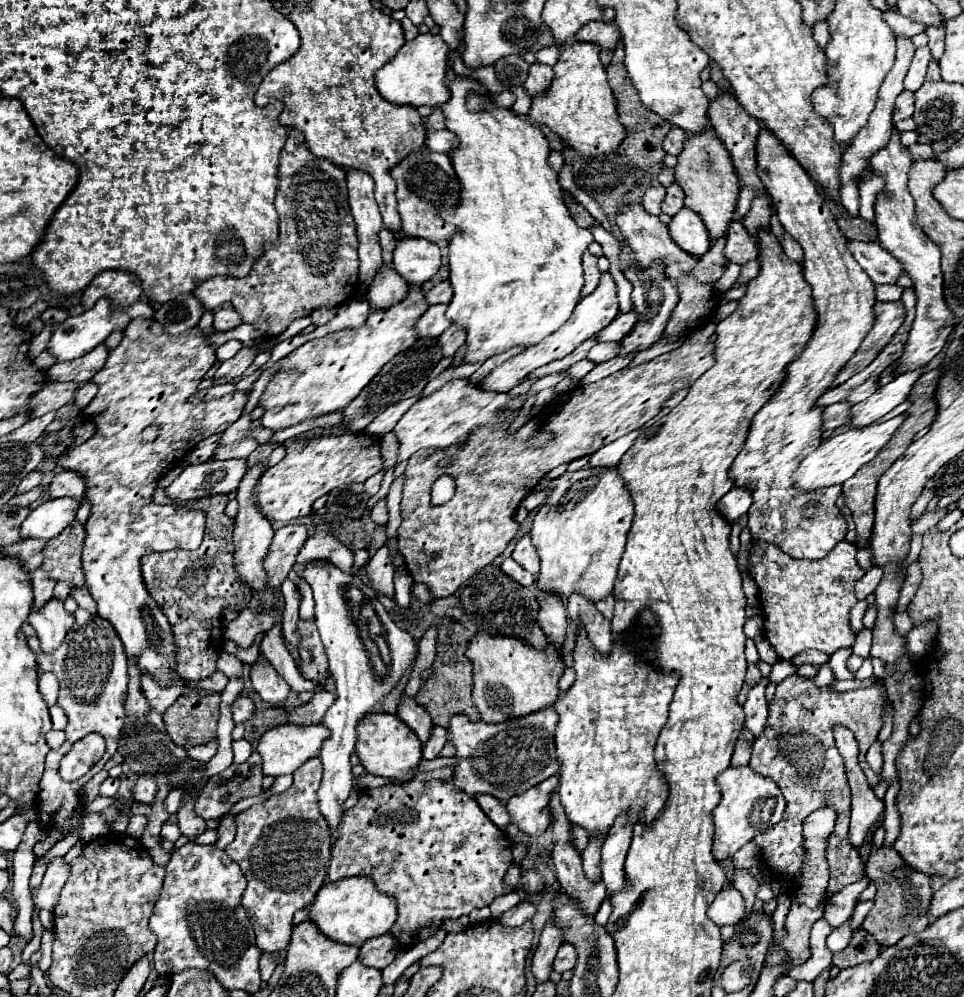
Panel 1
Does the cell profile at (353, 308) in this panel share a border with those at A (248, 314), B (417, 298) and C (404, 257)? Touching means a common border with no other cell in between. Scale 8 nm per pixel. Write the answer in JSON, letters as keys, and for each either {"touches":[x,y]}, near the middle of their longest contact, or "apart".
{"A":{"touches":[347,300]},"B":{"touches":[356,326]},"C":"apart"}

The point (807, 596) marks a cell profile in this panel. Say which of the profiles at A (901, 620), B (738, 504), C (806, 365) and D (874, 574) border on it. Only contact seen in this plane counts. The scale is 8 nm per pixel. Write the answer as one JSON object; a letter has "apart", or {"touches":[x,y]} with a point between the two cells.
{"A":"apart","B":"apart","C":{"touches":[799,558]},"D":{"touches":[854,587]}}

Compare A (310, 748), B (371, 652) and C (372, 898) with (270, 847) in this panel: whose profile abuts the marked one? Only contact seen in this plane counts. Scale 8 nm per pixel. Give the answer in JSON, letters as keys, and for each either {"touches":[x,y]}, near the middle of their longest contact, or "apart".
{"A":{"touches":[303,763]},"B":{"touches":[318,804]},"C":{"touches":[317,892]}}

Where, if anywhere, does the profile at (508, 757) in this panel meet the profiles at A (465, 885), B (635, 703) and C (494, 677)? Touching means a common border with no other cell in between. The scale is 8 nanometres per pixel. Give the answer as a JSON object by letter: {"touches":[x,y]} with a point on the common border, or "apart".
{"A":{"touches":[460,788]},"B":{"touches":[554,738]},"C":{"touches":[514,717]}}

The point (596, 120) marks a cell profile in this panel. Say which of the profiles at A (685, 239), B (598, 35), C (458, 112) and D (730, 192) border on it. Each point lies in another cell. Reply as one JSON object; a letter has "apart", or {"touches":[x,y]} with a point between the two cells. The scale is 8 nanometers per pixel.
{"A":"apart","B":{"touches":[594,43]},"C":{"touches":[537,123]},"D":"apart"}

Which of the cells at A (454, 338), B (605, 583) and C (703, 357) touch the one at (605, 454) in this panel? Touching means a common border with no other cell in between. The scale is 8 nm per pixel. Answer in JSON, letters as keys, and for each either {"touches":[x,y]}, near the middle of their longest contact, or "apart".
{"A":"apart","B":{"touches":[603,466]},"C":{"touches":[614,440]}}

